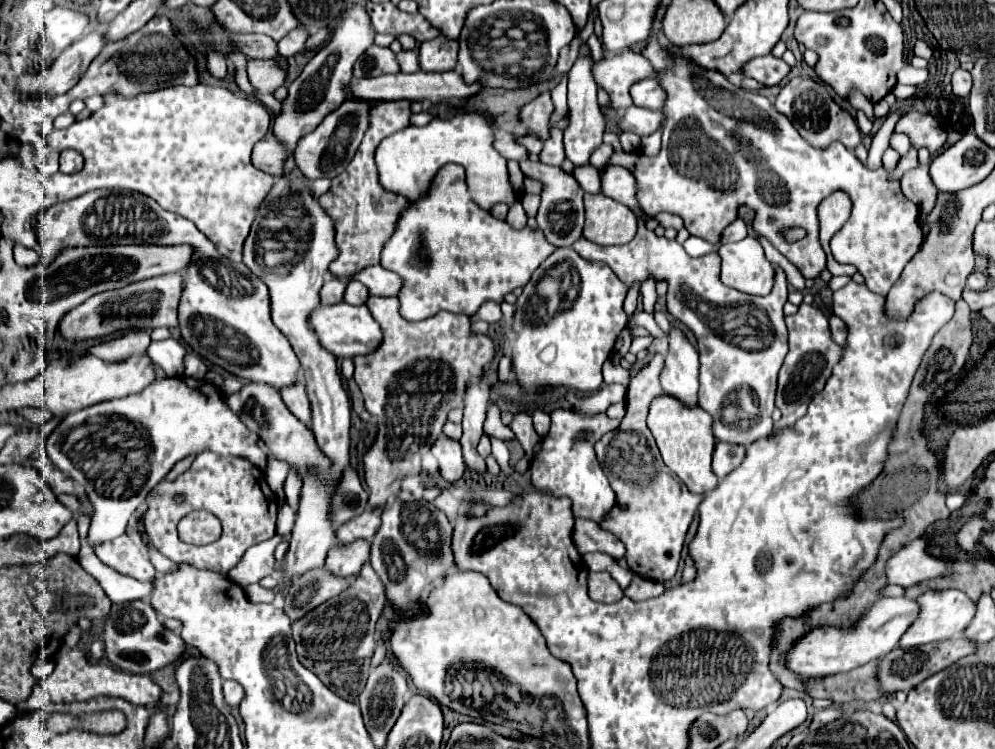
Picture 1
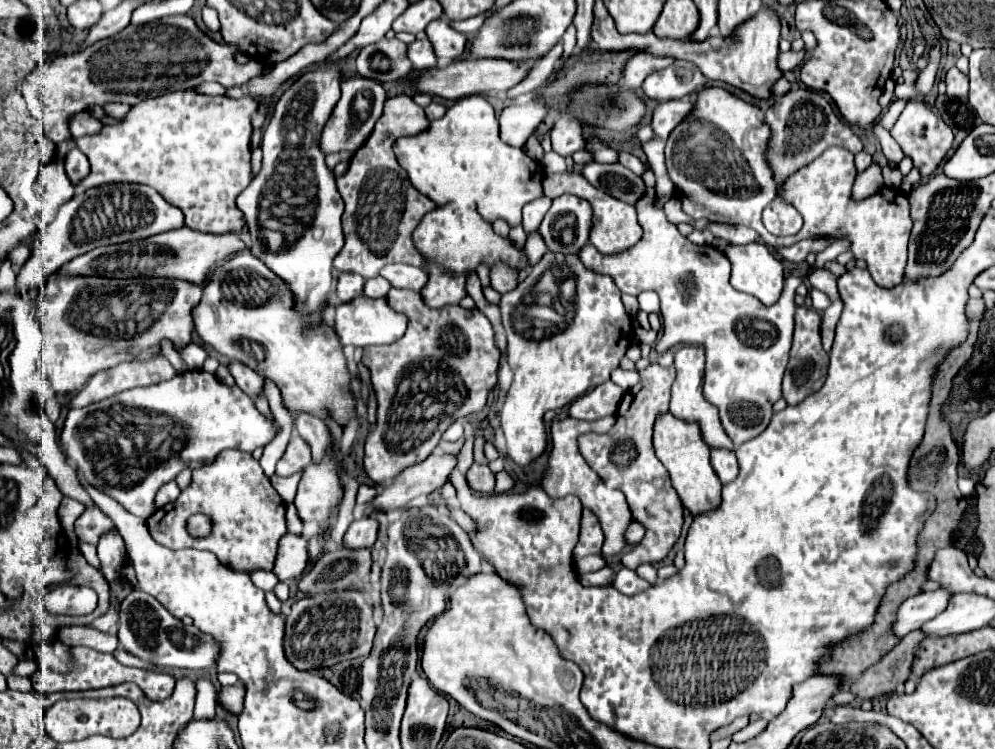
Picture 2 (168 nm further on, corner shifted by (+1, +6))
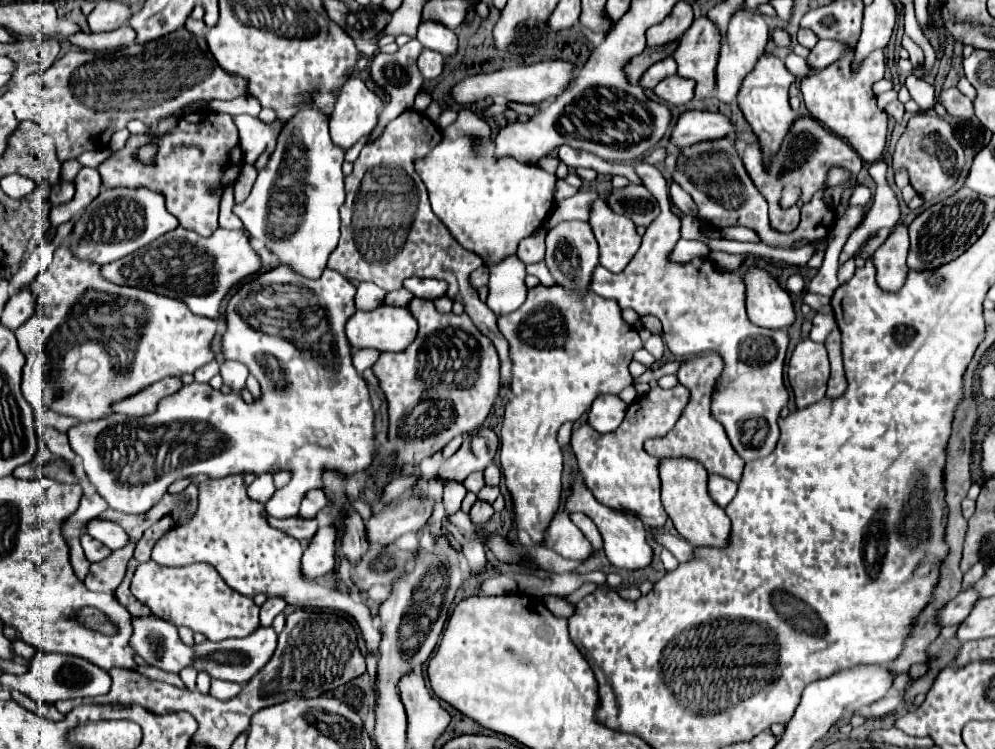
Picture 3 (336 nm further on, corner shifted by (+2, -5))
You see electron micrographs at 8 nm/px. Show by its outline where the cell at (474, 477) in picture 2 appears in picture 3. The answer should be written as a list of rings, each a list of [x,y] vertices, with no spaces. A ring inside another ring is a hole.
[[[477,500],[473,506],[471,506],[471,520],[473,520],[473,524],[475,526],[479,526],[479,524],[485,524],[491,516],[493,516],[493,506],[489,504],[489,502],[485,502],[485,500]]]

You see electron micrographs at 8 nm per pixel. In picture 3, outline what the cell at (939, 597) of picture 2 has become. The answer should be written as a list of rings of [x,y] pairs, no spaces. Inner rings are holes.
[[[969,588],[969,590],[965,590],[965,592],[959,592],[957,598],[953,598],[951,602],[947,602],[947,604],[939,610],[939,614],[937,614],[937,624],[939,624],[939,626],[953,626],[953,624],[965,620],[967,614],[971,612],[975,600],[977,600],[975,590]]]

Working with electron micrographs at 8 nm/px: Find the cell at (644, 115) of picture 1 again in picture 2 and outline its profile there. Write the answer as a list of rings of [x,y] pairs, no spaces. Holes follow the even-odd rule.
[[[668,101],[668,103],[660,103],[654,111],[652,117],[652,129],[656,133],[656,137],[660,139],[668,139],[668,135],[674,131],[674,127],[678,123],[682,123],[690,113],[694,111],[694,103],[692,101]]]

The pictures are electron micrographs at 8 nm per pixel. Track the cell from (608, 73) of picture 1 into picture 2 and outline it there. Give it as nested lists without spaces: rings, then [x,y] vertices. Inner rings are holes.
[[[636,53],[624,67],[624,81],[622,83],[628,89],[638,89],[650,73],[668,67],[670,63],[674,63],[674,57],[656,57],[652,53],[640,53],[640,55]]]

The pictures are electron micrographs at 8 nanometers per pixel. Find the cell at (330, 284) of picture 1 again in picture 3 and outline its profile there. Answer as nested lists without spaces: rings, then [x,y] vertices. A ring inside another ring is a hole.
[[[359,282],[357,294],[355,294],[355,306],[359,310],[373,310],[383,304],[385,294],[387,292],[381,290],[379,286],[375,286],[373,282]]]

